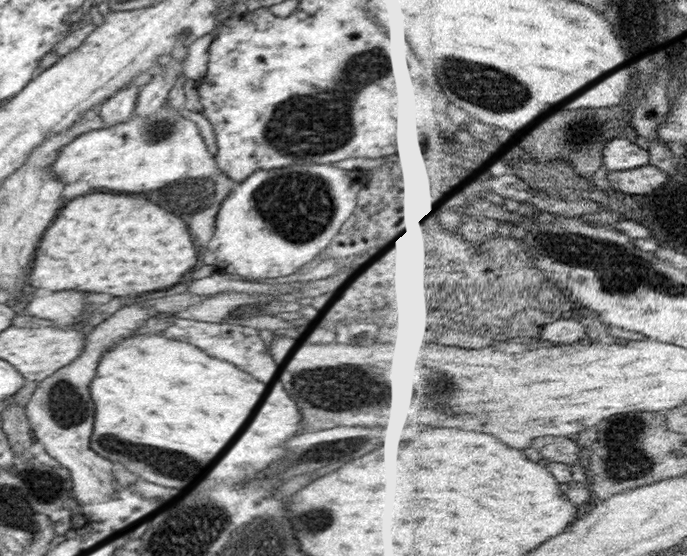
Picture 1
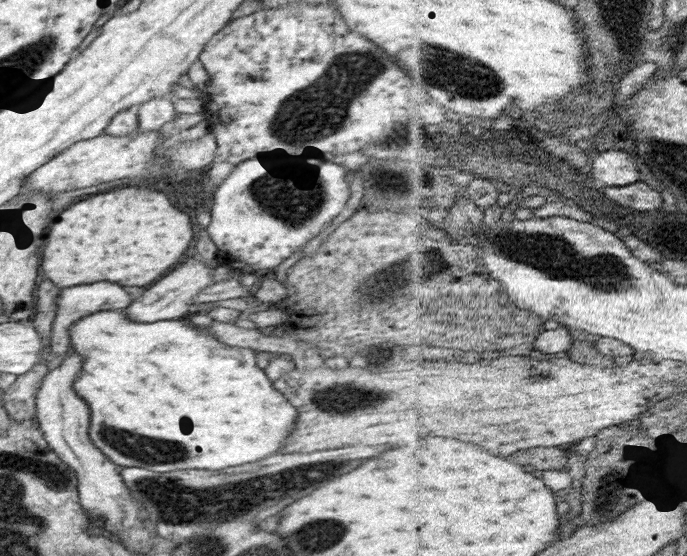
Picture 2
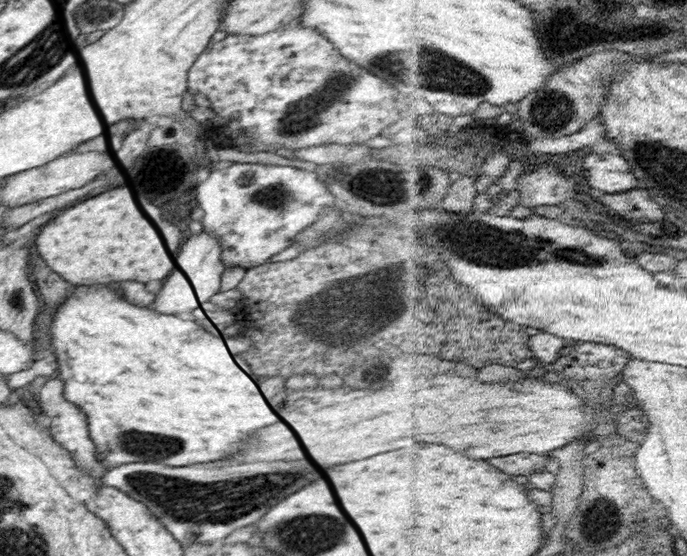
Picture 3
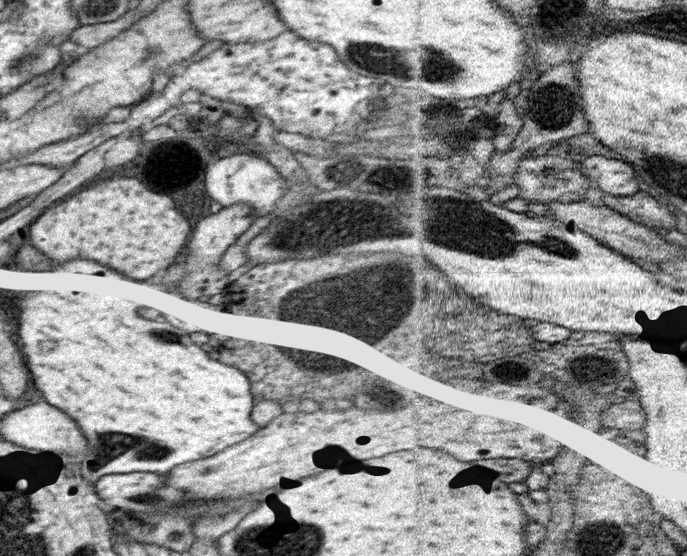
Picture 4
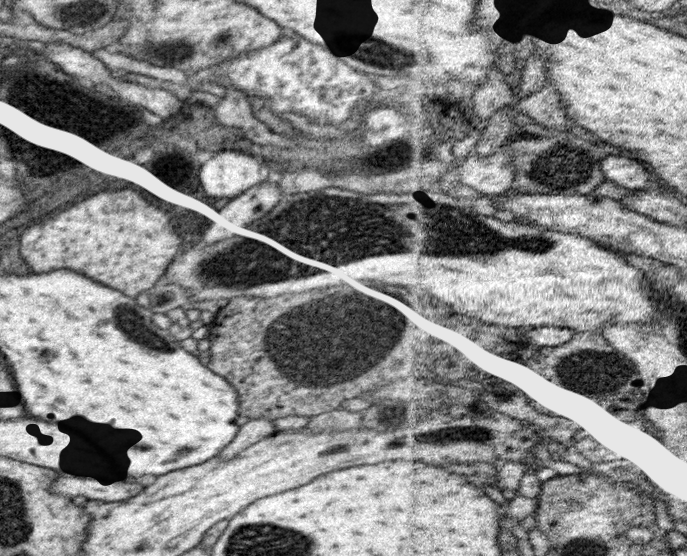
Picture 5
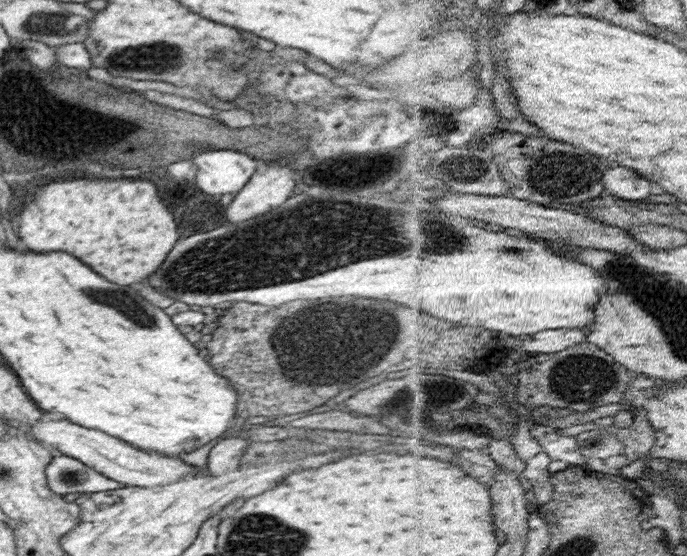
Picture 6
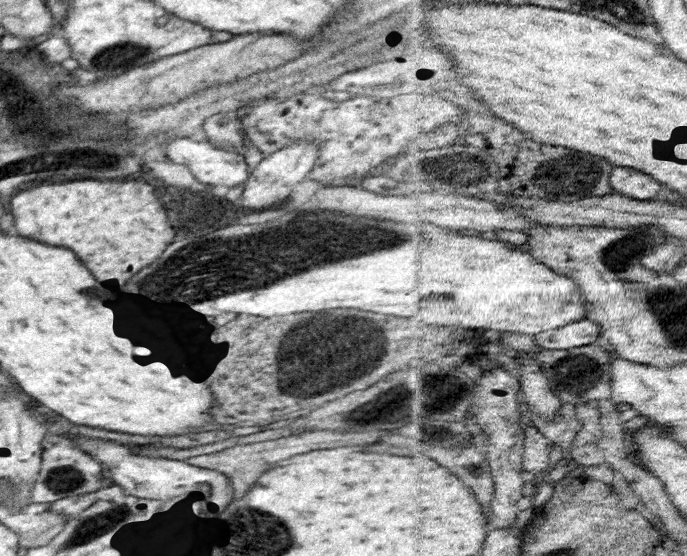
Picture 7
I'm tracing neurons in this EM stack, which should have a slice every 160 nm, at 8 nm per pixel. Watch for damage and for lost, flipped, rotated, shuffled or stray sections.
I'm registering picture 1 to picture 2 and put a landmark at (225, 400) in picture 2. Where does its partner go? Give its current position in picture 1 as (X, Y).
(226, 410)

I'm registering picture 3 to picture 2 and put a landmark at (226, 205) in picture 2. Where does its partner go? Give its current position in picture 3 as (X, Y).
(216, 211)

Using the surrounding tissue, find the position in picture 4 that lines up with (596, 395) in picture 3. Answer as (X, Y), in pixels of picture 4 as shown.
(605, 380)

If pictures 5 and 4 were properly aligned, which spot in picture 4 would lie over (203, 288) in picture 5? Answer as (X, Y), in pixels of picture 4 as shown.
(210, 272)

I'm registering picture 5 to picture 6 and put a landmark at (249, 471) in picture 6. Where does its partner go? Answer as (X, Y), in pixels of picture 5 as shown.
(245, 479)

